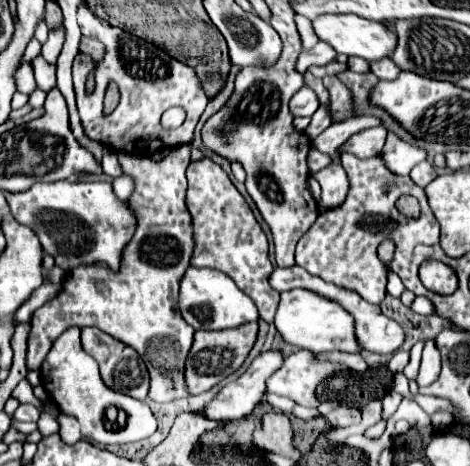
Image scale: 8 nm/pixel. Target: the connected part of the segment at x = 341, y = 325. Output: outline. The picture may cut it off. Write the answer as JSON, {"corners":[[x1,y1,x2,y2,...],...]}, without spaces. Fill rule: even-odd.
{"corners":[[292,289,282,293,274,325,288,343,298,345,302,349,310,349,318,353,320,351,344,351,344,353,364,351,360,343,356,343,352,315,348,315,348,311,344,311,344,307,340,307,338,303,332,303,322,295,314,295,314,291,308,291,308,289]]}

